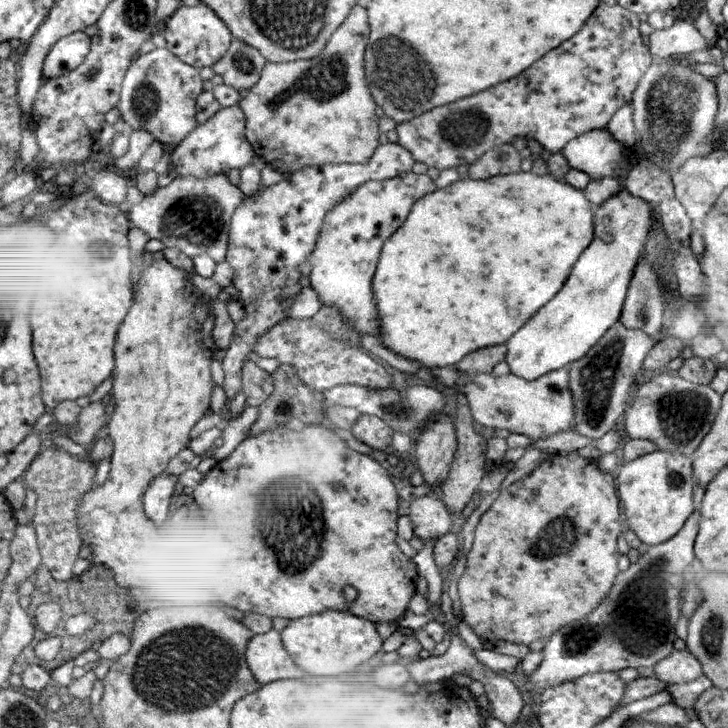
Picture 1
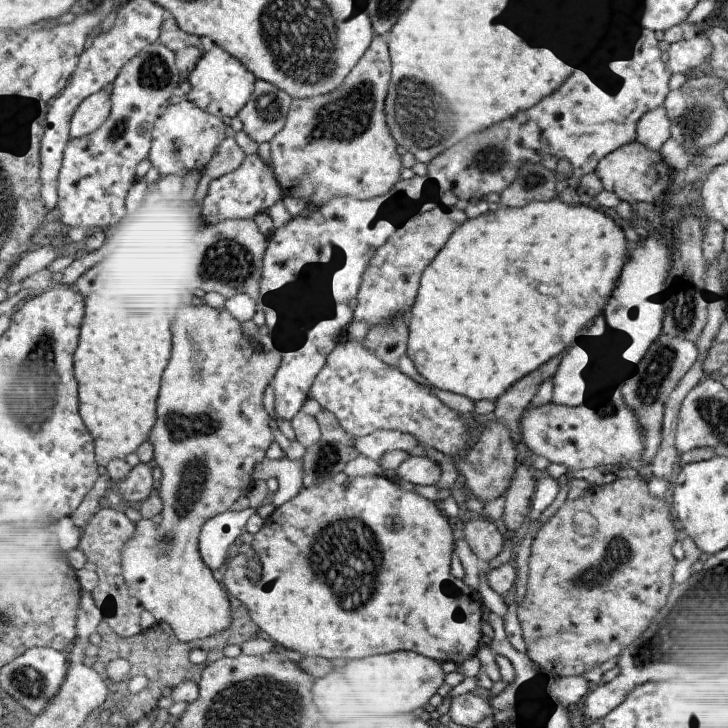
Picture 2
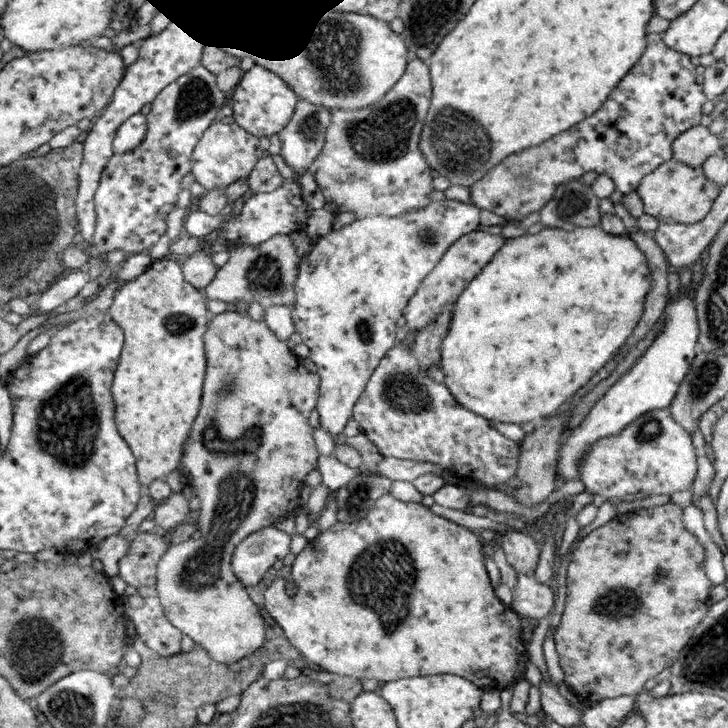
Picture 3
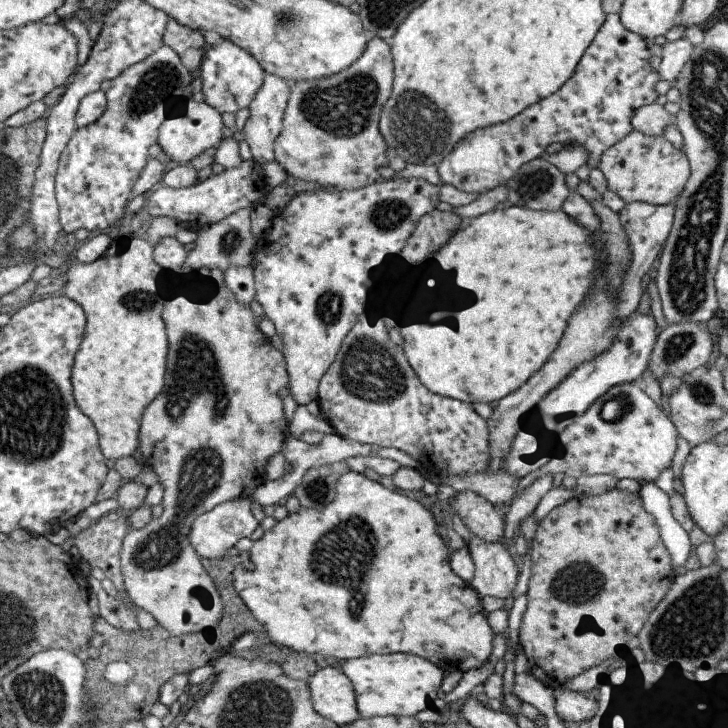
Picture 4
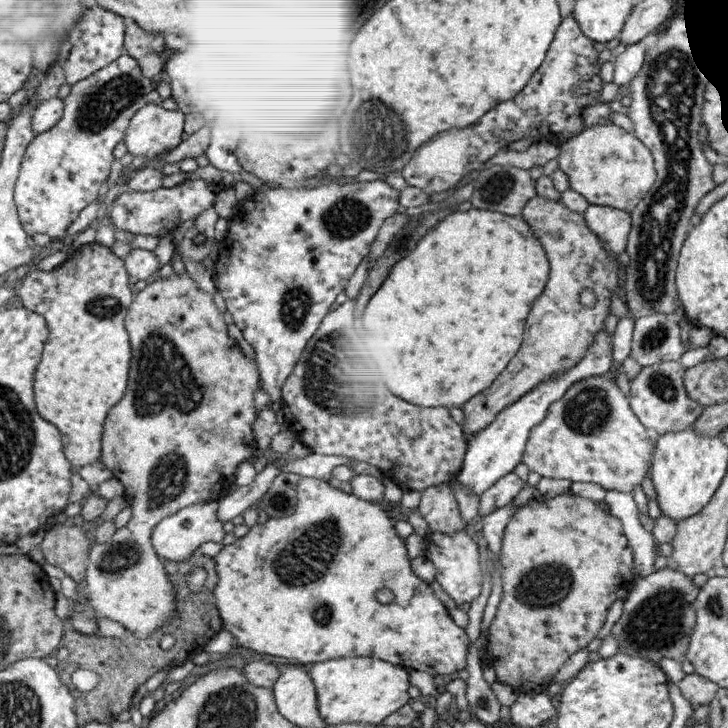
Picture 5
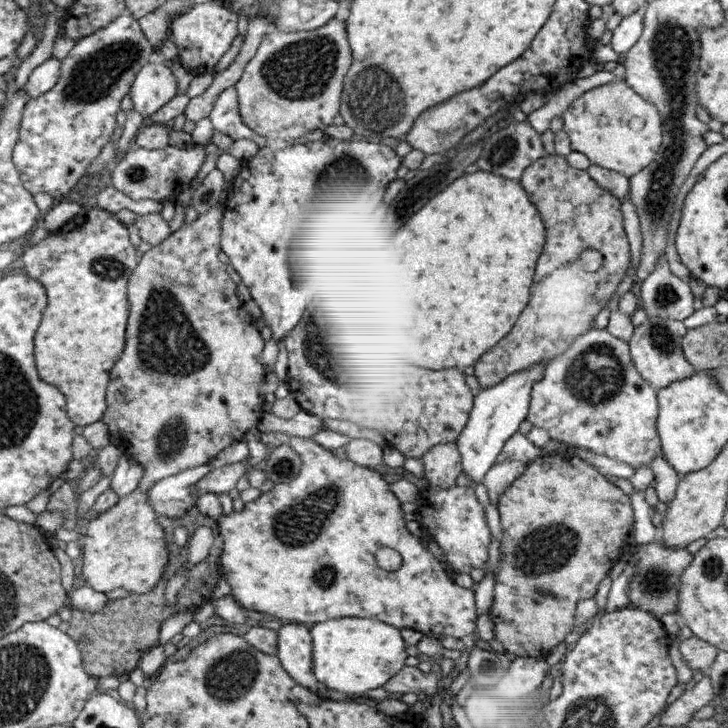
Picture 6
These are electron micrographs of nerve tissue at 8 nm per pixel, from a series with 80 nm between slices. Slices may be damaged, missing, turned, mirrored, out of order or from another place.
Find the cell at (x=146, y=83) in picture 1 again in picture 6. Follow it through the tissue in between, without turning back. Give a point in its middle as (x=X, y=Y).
(x=157, y=87)

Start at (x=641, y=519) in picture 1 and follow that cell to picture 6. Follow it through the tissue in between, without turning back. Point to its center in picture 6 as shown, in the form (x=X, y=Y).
(x=695, y=420)

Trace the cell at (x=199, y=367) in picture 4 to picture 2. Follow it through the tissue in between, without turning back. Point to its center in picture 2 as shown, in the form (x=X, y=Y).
(x=212, y=432)

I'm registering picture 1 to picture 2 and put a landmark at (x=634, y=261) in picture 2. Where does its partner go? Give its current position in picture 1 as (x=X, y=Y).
(x=599, y=244)

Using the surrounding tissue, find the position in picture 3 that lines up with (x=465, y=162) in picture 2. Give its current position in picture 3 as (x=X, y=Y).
(x=503, y=184)

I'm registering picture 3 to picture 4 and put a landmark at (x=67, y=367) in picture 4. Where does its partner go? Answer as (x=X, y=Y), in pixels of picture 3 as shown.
(x=105, y=389)

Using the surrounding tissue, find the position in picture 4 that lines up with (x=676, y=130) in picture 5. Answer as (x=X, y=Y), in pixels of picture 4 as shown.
(x=716, y=130)

